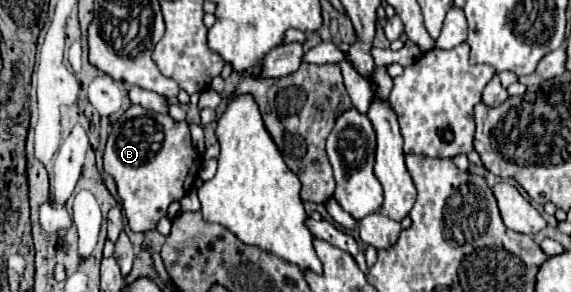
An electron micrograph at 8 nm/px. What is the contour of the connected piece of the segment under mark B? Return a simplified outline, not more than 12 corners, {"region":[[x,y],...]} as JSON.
{"region":[[131,105],[103,155],[133,231],[195,183],[189,127]]}

